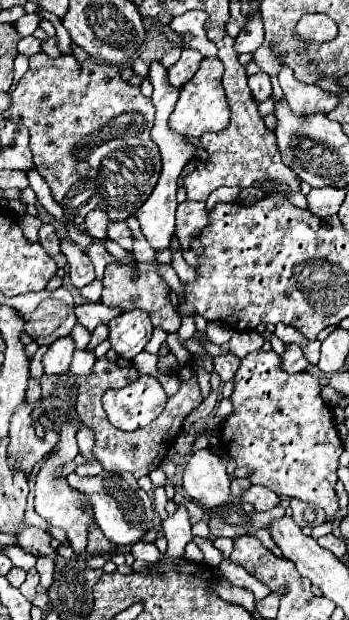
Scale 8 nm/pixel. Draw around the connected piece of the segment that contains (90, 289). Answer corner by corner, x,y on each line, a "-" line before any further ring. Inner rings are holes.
93,280
80,290
80,294
89,302
97,302
101,298
103,283
100,280

